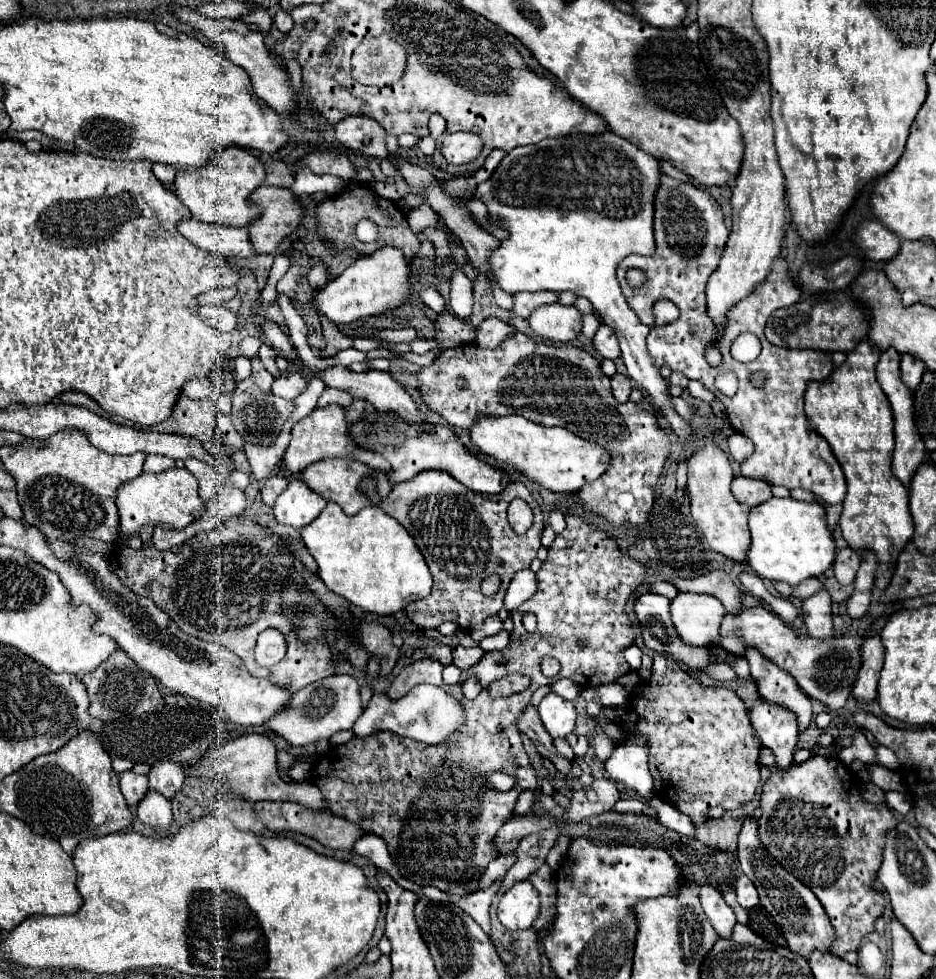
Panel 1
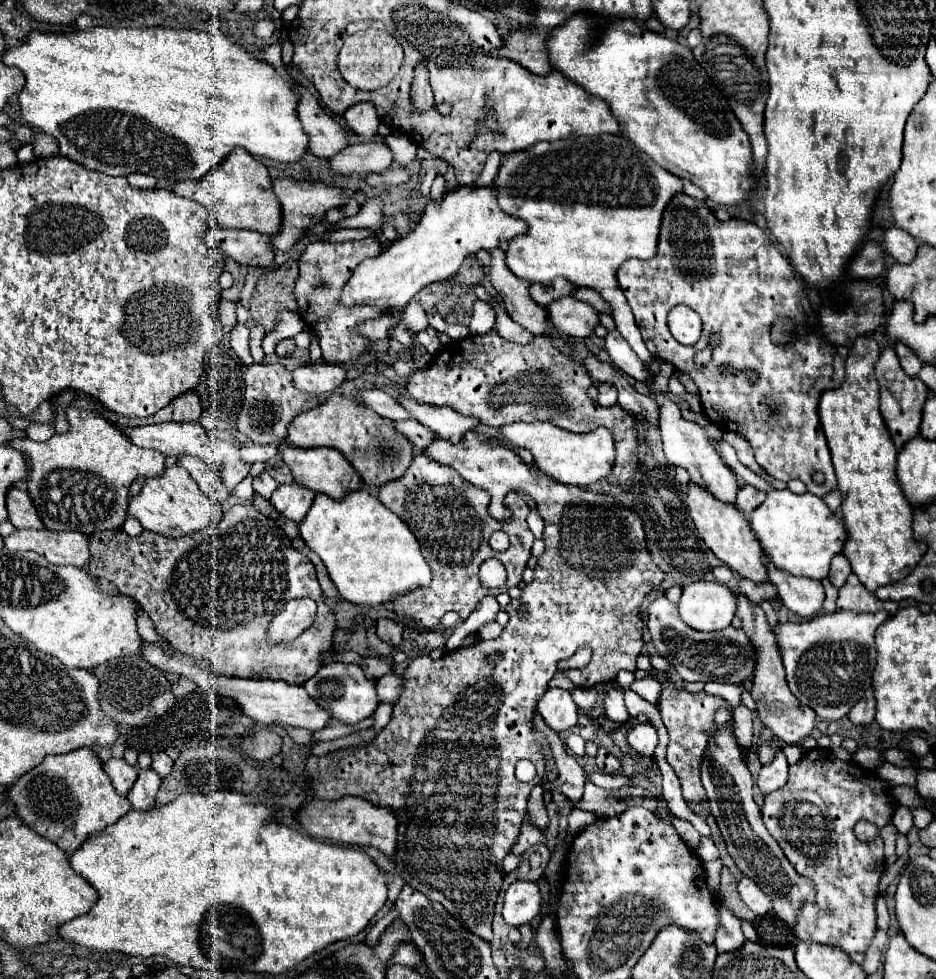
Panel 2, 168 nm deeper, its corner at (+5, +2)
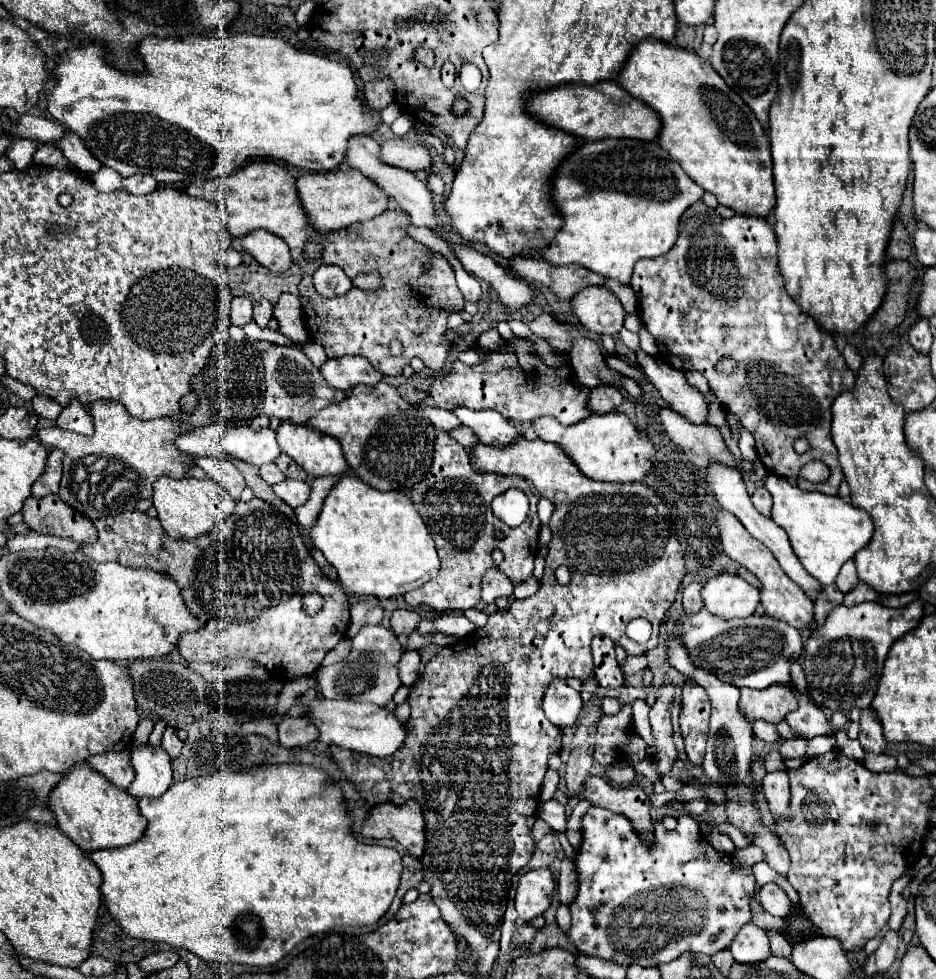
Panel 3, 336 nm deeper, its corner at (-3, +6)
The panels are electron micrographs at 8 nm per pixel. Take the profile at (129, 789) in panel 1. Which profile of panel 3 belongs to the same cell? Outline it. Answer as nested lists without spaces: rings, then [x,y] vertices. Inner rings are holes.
[[[105,753],[105,755],[93,755],[87,759],[87,763],[101,773],[105,779],[109,779],[115,787],[127,789],[133,781],[133,769],[129,767],[129,755],[127,753]]]

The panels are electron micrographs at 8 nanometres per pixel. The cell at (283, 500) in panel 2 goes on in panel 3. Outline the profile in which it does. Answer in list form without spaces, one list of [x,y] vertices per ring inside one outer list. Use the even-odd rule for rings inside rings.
[[[285,479],[277,485],[273,485],[275,495],[285,501],[291,509],[299,507],[301,503],[305,503],[305,499],[309,499],[309,483],[307,481],[297,481],[297,479]]]

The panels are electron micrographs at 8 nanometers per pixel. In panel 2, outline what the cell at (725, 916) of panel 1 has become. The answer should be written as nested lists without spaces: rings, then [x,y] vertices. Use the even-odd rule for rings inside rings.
[[[719,905],[719,929],[715,935],[715,947],[717,951],[735,951],[737,947],[741,947],[741,943],[745,943],[745,935],[741,931],[741,923],[739,917],[735,917],[727,907]]]

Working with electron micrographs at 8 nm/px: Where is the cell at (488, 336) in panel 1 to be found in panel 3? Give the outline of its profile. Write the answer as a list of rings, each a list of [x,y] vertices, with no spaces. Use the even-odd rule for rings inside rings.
[[[547,313],[539,315],[537,319],[533,319],[529,323],[529,329],[533,333],[545,337],[549,341],[549,345],[553,349],[559,349],[561,353],[563,351],[569,353],[571,347],[573,347],[573,335],[571,335],[571,331],[565,325],[561,325],[553,315],[547,315]]]

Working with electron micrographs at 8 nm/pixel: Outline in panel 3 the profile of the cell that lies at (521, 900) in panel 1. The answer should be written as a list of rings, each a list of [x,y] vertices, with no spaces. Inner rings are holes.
[[[539,867],[523,873],[515,893],[515,909],[519,917],[531,921],[533,917],[543,915],[551,905],[553,893],[555,881],[551,867]]]

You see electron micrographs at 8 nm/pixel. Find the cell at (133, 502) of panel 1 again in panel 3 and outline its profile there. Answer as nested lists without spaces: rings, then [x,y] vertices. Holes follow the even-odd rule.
[[[161,477],[153,483],[153,505],[157,509],[157,517],[165,529],[167,535],[173,539],[197,539],[211,531],[217,523],[233,515],[235,511],[235,499],[215,481],[205,479],[171,479],[171,477]]]

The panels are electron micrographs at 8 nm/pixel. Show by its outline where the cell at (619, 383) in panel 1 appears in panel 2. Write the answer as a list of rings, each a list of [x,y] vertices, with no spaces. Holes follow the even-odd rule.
[[[599,383],[597,389],[599,389],[599,397],[597,397],[597,403],[599,405],[609,407],[609,405],[615,405],[617,403],[617,389],[613,389],[613,385]]]

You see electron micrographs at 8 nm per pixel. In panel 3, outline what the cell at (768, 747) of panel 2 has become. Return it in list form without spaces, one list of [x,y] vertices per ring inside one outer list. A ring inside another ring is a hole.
[[[787,739],[787,741],[781,741],[779,753],[785,759],[789,759],[789,757],[803,757],[805,755],[805,743],[807,743],[807,739]]]

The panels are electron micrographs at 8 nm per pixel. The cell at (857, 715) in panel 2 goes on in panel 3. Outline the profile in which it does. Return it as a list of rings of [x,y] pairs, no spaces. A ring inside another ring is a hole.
[[[865,709],[861,713],[861,731],[859,731],[859,743],[863,747],[863,751],[871,751],[881,755],[887,747],[885,739],[883,739],[883,731],[881,731],[881,723],[875,719],[875,715],[871,713],[871,709]]]

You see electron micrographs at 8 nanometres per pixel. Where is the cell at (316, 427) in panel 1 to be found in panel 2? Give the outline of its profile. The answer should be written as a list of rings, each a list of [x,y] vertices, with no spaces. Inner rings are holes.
[[[337,393],[329,395],[329,399],[315,409],[299,413],[289,425],[287,443],[299,449],[333,447],[341,451],[357,469],[367,487],[381,487],[393,479],[399,479],[413,459],[411,441],[397,433],[389,419],[383,419],[375,411],[361,407],[353,397]]]

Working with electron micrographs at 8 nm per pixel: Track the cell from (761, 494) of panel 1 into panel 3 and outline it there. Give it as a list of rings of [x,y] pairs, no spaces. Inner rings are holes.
[[[759,485],[759,487],[753,491],[751,501],[753,501],[755,509],[757,509],[761,515],[765,515],[765,517],[771,515],[771,495],[769,495],[769,491],[767,491],[763,485]]]

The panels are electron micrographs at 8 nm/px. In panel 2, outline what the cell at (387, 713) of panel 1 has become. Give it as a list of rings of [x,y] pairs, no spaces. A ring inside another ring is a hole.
[[[387,673],[387,675],[383,675],[381,679],[377,679],[375,687],[377,687],[377,697],[379,697],[381,703],[391,703],[391,705],[395,705],[397,699],[399,699],[399,695],[401,695],[401,687],[403,687],[401,675],[397,675],[397,673]]]

